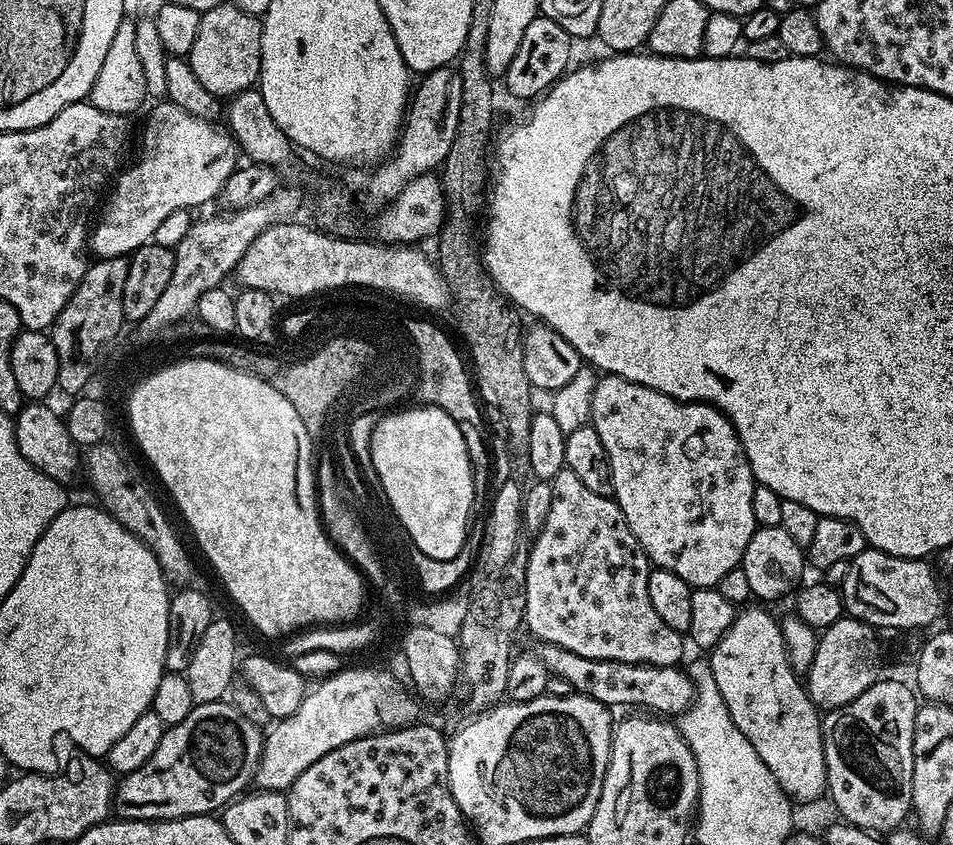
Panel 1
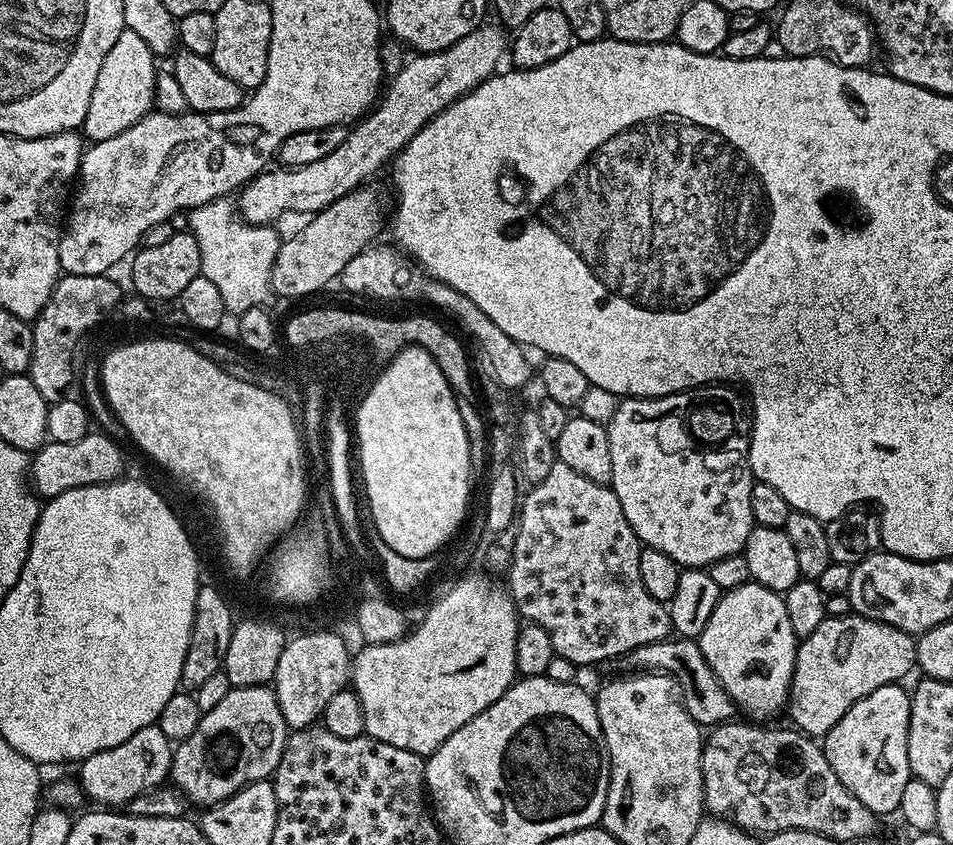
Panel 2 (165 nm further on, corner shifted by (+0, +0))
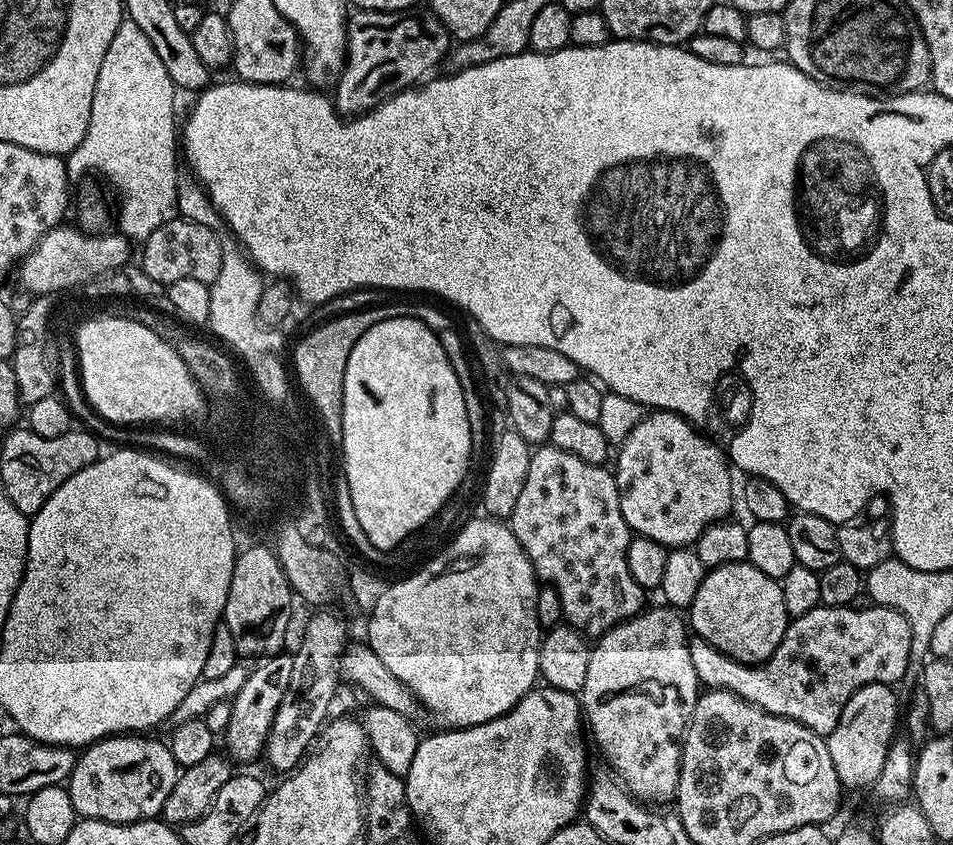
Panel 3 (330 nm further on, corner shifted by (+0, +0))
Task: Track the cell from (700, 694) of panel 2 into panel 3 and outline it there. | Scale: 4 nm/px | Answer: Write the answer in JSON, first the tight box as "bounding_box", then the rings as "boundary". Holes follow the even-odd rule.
{"bounding_box":[688,606,911,737],"boundary":[[[873,606],[866,610],[850,608],[819,607],[810,610],[810,614],[795,617],[789,623],[782,642],[778,642],[778,650],[770,654],[770,658],[762,664],[743,664],[710,646],[701,636],[693,635],[688,641],[692,652],[694,674],[698,674],[701,685],[705,689],[724,688],[728,692],[738,694],[746,702],[756,704],[763,712],[781,716],[787,720],[806,726],[811,732],[828,737],[838,726],[838,718],[842,718],[842,710],[846,702],[862,686],[871,684],[895,685],[896,680],[903,681],[907,674],[907,660],[910,658],[911,630],[903,614],[894,609]]]}

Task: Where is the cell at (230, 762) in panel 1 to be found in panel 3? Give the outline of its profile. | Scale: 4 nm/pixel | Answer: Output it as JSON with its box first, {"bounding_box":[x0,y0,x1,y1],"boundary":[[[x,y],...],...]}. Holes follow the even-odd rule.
{"bounding_box":[222,654,293,761],"boundary":[[[288,654],[265,656],[259,661],[257,668],[253,667],[248,673],[246,686],[238,690],[232,700],[230,726],[222,733],[222,740],[228,747],[227,755],[233,761],[260,760],[264,746],[271,730],[271,723],[286,695],[290,685],[290,674],[293,673],[293,657]]]}

